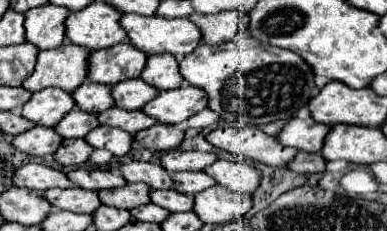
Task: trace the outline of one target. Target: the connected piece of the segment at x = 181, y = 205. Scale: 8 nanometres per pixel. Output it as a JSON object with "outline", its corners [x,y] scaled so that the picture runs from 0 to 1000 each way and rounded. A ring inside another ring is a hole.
{"outline":[[[395,823],[390,874],[411,883],[416,900],[432,900],[437,918],[483,918],[483,909],[499,909],[504,857],[468,840],[457,823]]]}

